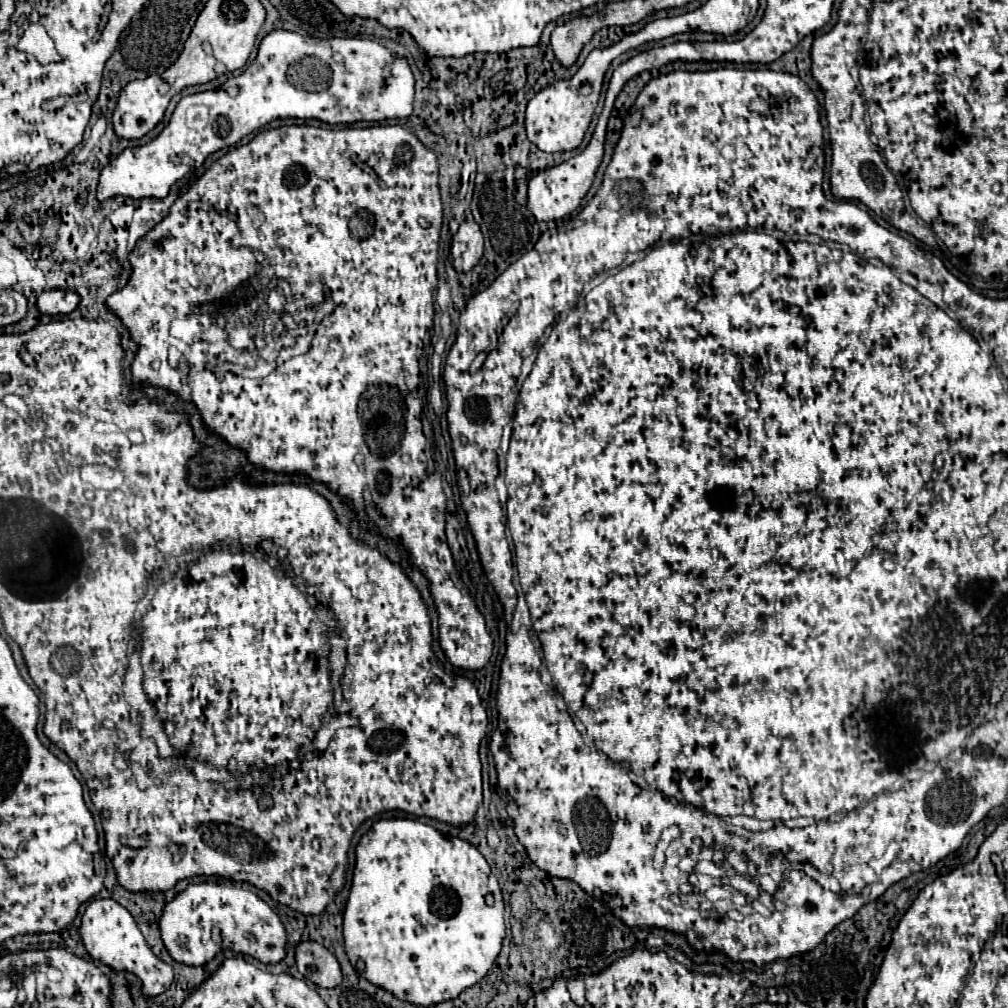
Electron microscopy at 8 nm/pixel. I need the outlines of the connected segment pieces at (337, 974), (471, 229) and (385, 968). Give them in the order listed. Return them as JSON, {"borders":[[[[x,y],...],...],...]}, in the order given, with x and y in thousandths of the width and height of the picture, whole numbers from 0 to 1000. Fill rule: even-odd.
{"borders":[[[[298,934],[294,938],[296,963],[315,979],[333,979],[339,973],[339,963],[333,949],[313,934]]],[[[460,219],[448,237],[448,261],[454,271],[466,269],[480,251],[480,235],[470,219]]],[[[377,813],[369,818],[369,822],[359,828],[355,840],[353,840],[353,860],[351,860],[351,870],[349,870],[349,882],[343,894],[343,902],[341,902],[341,939],[345,945],[345,951],[349,957],[353,957],[353,951],[359,949],[363,955],[363,963],[361,969],[383,981],[385,985],[391,985],[391,989],[399,991],[399,993],[407,993],[411,997],[433,997],[444,991],[454,989],[460,981],[472,977],[488,959],[490,951],[494,949],[496,941],[498,941],[498,932],[500,932],[500,894],[498,894],[498,886],[494,880],[494,872],[490,870],[490,866],[486,864],[486,858],[482,856],[482,852],[478,850],[478,846],[466,838],[464,834],[458,834],[454,830],[442,830],[437,824],[433,824],[429,818],[423,818],[415,813]],[[482,888],[488,888],[490,894],[484,898],[482,896]]]]}

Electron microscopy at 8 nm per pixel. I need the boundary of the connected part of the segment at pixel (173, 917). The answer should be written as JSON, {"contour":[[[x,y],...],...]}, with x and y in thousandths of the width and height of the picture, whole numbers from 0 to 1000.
{"contour":[[[188,876],[163,898],[157,916],[169,949],[183,957],[204,957],[220,941],[232,941],[270,957],[284,947],[284,922],[276,908],[254,886],[230,876]]]}

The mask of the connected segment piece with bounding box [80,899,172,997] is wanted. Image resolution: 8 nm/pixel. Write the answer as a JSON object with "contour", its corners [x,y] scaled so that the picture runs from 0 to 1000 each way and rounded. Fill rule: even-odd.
{"contour":[[[91,892],[81,908],[79,930],[91,951],[109,957],[115,963],[129,963],[141,971],[141,985],[153,989],[163,985],[171,975],[171,959],[157,951],[145,938],[133,910],[113,892]]]}

